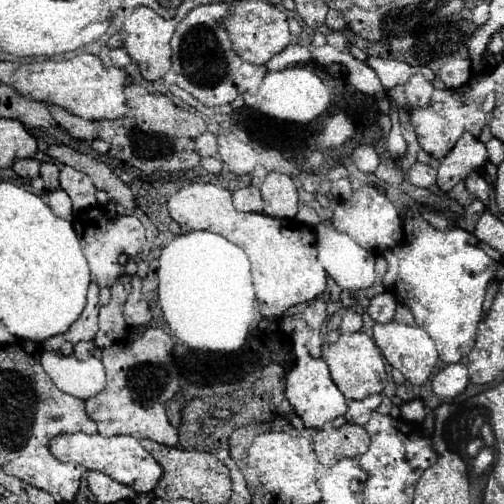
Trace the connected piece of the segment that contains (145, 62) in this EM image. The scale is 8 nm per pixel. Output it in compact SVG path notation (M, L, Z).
M140 6L140 8L134 8L132 12L126 12L122 38L126 44L128 56L140 66L140 74L144 80L158 80L170 68L170 38L174 28L176 28L174 20L164 20L148 6Z

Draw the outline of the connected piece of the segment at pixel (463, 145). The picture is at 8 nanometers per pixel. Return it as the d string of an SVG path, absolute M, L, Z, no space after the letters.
M464 134L458 140L458 144L450 150L450 154L442 158L438 166L438 174L436 174L438 188L444 192L450 192L470 172L474 172L476 168L482 168L484 162L486 162L486 146L478 138Z

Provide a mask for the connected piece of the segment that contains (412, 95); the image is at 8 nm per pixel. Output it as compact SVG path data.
M414 74L404 86L406 86L406 100L410 106L428 106L430 104L434 86L422 74Z

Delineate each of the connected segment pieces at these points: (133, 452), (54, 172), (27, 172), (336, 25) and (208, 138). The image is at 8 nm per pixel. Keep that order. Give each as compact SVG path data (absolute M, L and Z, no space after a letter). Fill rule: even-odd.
M60 434L50 442L50 452L60 460L60 462L76 462L86 470L96 470L104 472L116 482L122 482L136 492L152 492L156 486L162 468L156 464L156 460L140 446L138 438L132 436L110 436L104 438L100 434Z
M50 162L40 164L40 178L44 180L48 192L54 192L54 190L60 188L60 184L58 184L58 166L56 164L50 164Z
M16 158L12 162L12 168L22 178L34 178L34 176L38 176L38 162L34 158Z
M330 10L328 12L328 16L326 16L326 24L332 28L332 30L344 30L346 28L346 22L344 22L344 18L342 18L342 14L338 12L338 10Z
M204 132L198 136L196 140L196 152L200 156L214 156L218 150L218 142L216 142L216 136L210 134L210 132Z

